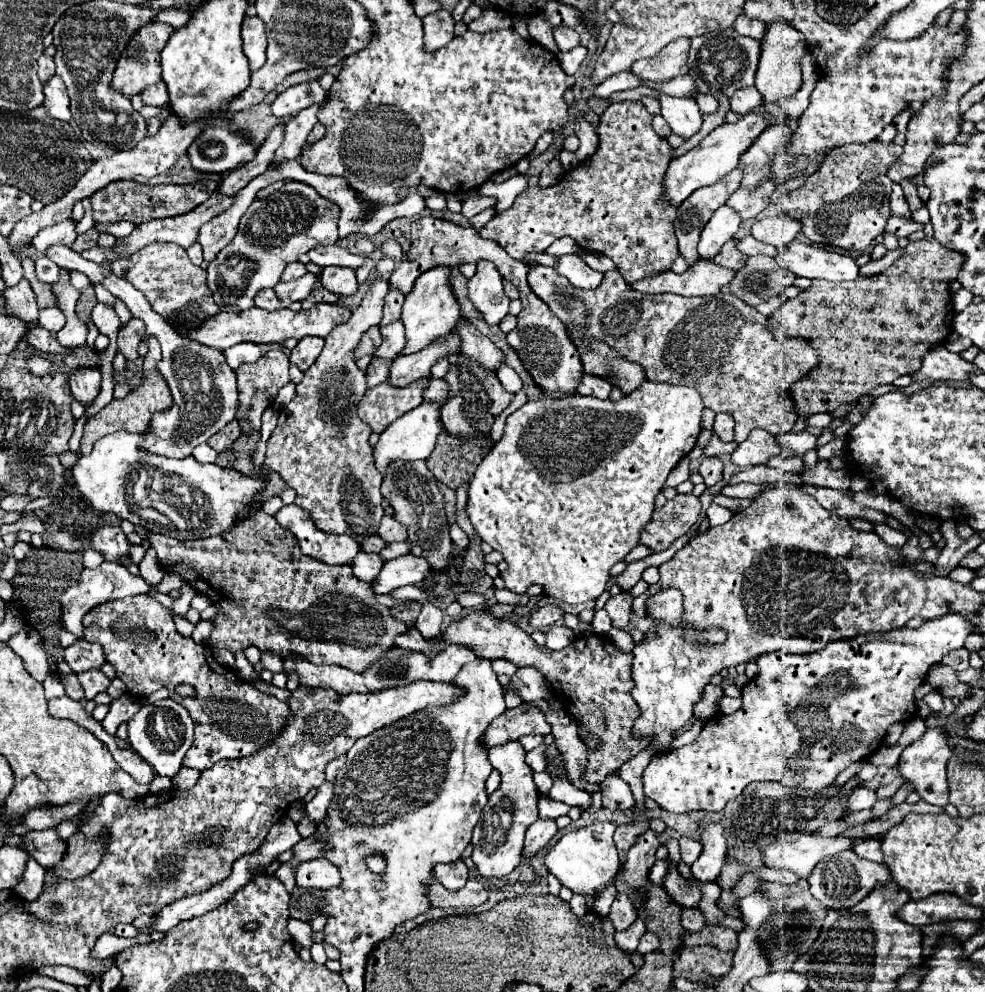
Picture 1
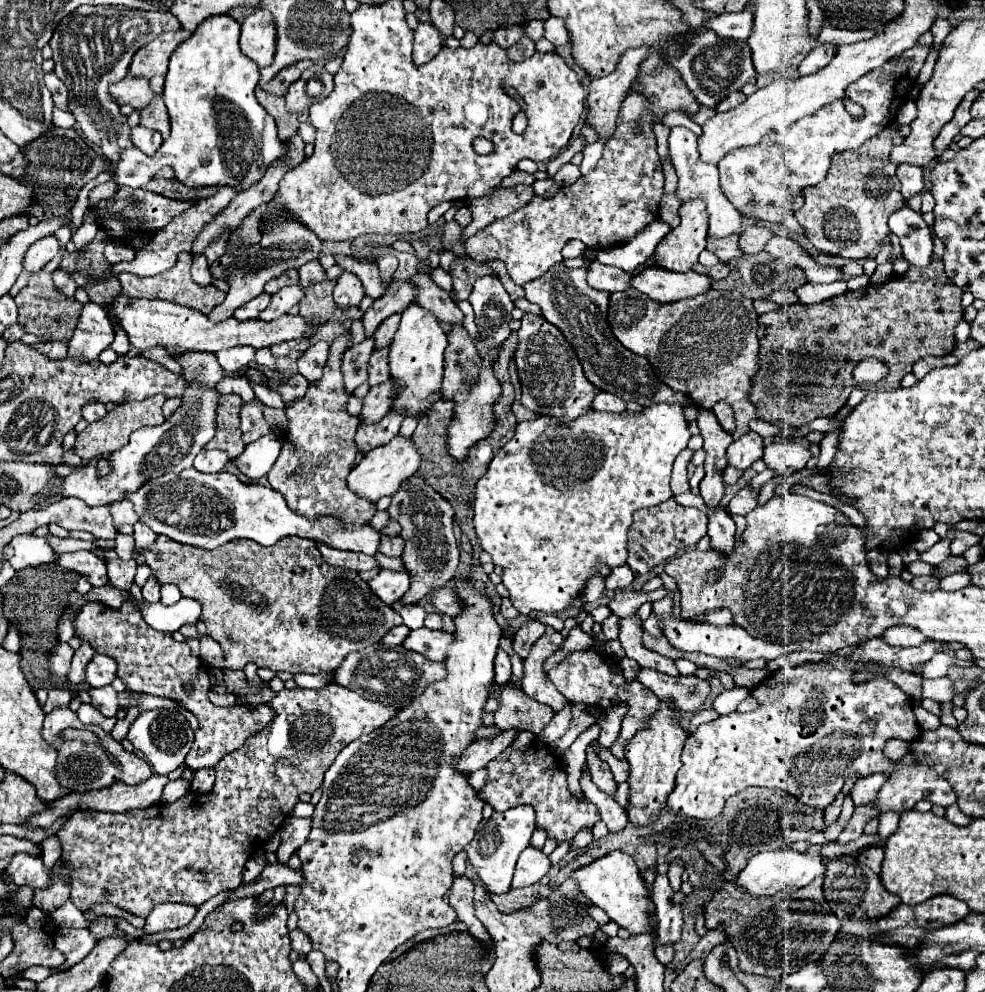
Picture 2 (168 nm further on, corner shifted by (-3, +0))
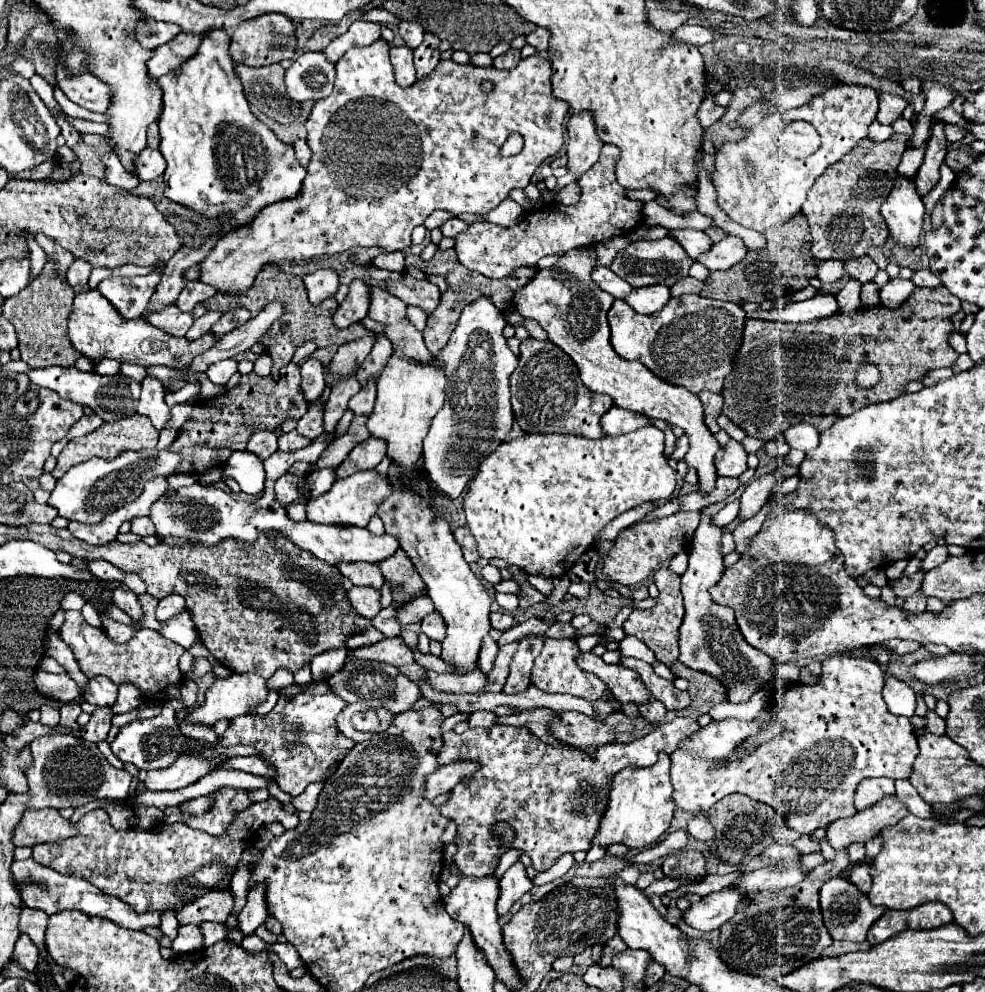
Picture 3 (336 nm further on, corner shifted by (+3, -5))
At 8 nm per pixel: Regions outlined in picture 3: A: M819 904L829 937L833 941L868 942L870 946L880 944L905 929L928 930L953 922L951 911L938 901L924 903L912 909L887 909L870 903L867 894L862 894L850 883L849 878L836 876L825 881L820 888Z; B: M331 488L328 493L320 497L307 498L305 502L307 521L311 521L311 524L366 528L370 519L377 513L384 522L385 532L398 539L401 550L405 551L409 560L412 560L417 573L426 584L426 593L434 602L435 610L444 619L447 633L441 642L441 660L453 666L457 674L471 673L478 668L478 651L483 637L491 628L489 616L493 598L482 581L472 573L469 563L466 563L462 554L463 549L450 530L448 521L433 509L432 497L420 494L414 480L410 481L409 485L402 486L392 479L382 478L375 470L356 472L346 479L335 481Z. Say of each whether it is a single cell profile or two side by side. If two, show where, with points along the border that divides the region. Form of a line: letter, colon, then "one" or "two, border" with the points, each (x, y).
A: two, border (886, 908), (867, 930), (867, 941)
B: two, border (393, 482), (390, 485), (390, 491), (379, 503), (376, 509), (377, 512)

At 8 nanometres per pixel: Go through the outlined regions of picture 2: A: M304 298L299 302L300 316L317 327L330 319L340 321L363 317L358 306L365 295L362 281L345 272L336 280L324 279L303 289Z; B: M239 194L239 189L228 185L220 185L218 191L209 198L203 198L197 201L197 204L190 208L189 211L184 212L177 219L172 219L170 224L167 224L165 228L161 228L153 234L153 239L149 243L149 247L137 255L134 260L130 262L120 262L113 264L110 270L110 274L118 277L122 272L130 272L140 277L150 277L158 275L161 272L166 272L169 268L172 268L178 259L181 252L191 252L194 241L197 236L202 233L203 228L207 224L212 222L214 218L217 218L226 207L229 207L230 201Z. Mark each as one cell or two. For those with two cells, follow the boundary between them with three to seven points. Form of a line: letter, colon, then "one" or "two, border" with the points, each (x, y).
A: two, border (335, 281), (332, 289), (333, 301), (340, 307), (357, 307)
B: one

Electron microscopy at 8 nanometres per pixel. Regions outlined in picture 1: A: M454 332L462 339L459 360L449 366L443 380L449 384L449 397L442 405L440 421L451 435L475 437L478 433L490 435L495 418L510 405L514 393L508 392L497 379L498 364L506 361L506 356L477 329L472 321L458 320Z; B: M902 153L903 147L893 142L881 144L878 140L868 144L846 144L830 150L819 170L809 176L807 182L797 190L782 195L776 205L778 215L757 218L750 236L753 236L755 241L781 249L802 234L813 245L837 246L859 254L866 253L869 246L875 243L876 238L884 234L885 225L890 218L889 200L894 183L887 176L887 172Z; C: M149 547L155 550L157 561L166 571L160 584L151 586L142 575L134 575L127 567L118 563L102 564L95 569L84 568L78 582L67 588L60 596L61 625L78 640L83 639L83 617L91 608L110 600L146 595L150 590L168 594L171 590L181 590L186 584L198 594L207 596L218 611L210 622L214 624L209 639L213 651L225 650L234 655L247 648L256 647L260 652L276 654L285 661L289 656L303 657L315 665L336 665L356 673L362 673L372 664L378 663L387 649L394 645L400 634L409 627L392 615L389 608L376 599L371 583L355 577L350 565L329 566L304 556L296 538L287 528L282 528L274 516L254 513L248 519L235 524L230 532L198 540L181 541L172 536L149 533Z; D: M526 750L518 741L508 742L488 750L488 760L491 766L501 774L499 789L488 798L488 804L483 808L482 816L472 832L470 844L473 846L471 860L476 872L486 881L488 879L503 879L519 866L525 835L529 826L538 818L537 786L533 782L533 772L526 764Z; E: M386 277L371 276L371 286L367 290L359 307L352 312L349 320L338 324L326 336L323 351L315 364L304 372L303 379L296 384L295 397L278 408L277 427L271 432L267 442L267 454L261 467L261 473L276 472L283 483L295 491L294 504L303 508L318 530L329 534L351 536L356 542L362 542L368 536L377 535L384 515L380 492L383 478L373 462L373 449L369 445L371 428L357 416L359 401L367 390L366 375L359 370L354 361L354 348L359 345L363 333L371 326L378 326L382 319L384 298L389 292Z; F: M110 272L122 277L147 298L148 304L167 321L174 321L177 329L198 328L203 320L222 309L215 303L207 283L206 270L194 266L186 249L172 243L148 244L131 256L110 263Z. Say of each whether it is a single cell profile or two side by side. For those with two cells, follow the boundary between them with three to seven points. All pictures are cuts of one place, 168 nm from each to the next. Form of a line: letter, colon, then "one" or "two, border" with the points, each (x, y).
A: two, border (460, 353), (462, 352), (476, 359), (481, 366), (495, 371)
B: two, border (778, 215), (785, 214), (793, 217), (801, 225), (802, 233)
C: two, border (166, 572), (178, 574), (187, 583)
D: one
E: one
F: one

